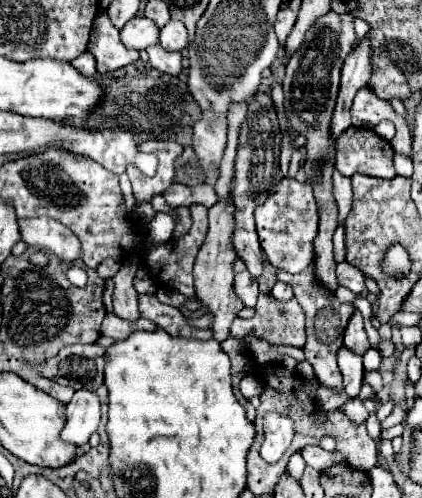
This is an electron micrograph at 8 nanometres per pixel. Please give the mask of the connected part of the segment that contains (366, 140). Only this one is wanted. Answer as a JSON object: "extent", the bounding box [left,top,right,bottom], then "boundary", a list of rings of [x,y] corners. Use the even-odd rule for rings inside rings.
{"extent":[335,127,393,179],"boundary":[[[349,127],[337,139],[335,169],[347,177],[363,173],[393,179],[393,147],[371,129]]]}

